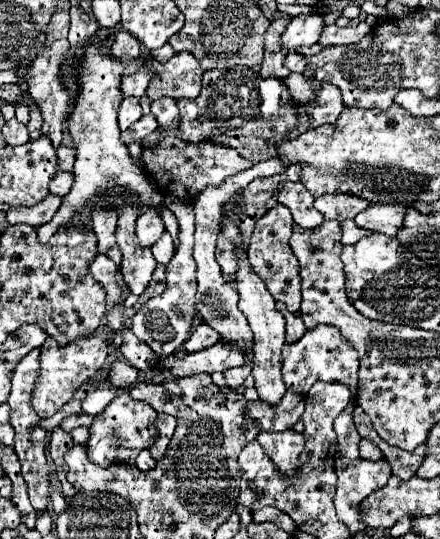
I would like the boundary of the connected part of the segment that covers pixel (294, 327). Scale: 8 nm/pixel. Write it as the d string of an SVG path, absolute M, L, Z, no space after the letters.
M277 302L277 310L279 310L279 312L285 316L285 320L287 320L287 336L285 336L285 340L287 340L287 342L295 342L295 340L299 340L299 338L307 332L301 314L299 314L299 312L297 312L297 314L289 312L289 310L285 308L283 302Z

